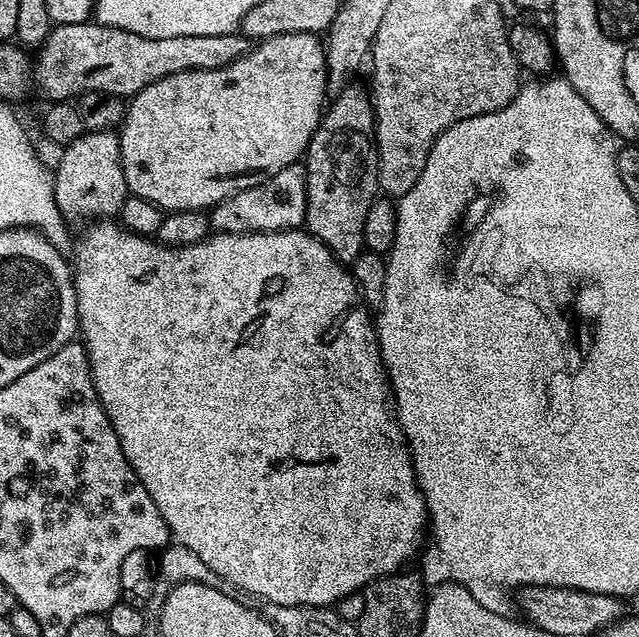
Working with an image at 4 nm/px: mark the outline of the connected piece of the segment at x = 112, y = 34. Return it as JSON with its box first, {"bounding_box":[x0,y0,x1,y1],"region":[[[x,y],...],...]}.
{"bounding_box":[35,22,249,102],"region":[[[98,22],[56,24],[46,44],[38,49],[35,80],[40,90],[47,92],[46,99],[51,102],[63,102],[85,92],[104,92],[110,96],[130,98],[169,74],[229,66],[229,62],[241,58],[247,51],[249,41],[238,31],[145,38],[141,34],[129,34],[129,30]]]}

